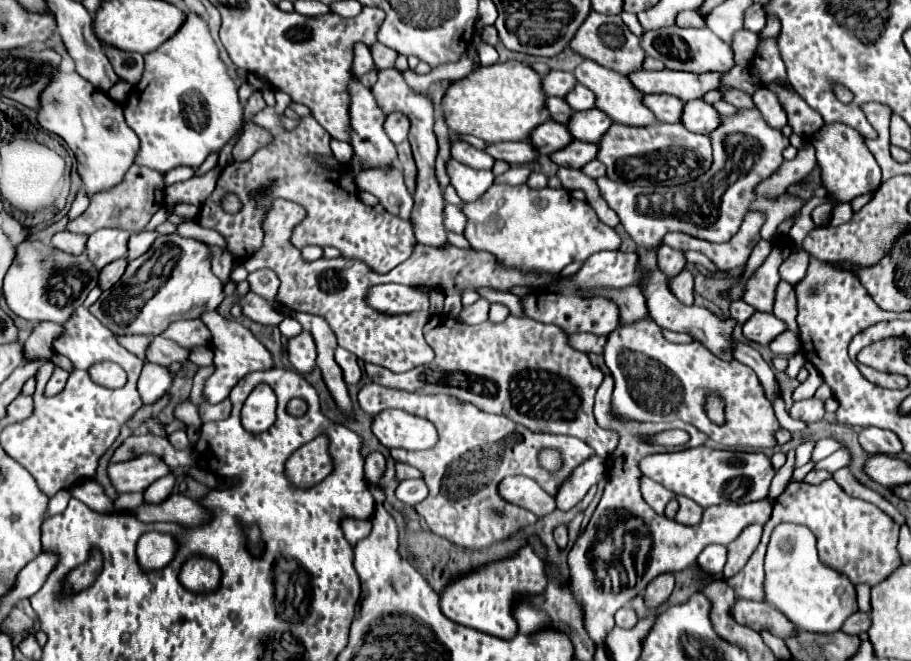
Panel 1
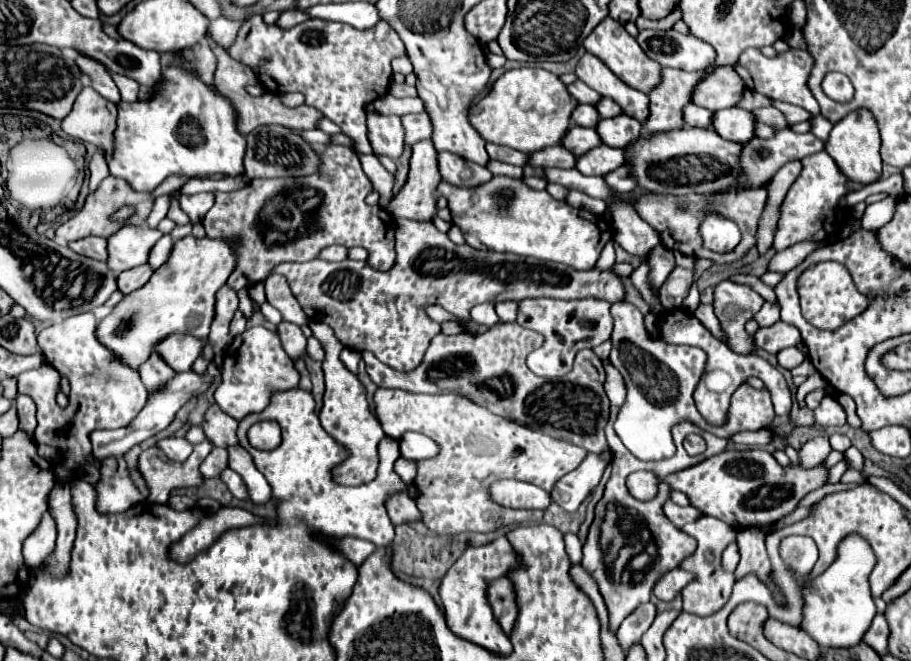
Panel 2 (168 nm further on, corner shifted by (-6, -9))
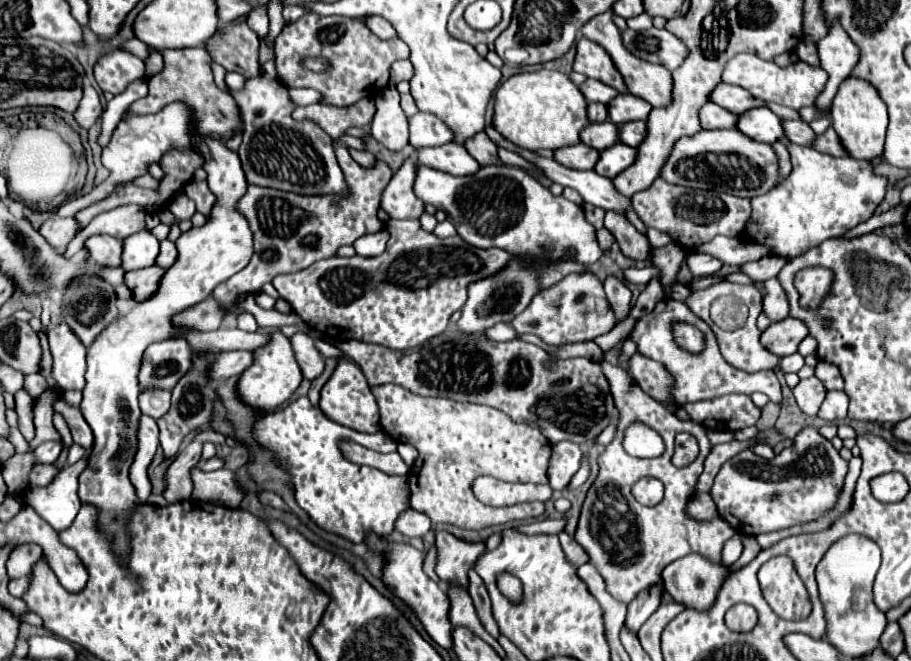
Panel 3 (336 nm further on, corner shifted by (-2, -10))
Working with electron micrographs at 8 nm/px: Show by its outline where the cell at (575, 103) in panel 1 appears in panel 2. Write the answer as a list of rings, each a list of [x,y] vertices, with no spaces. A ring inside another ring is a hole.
[[[602,99],[602,103],[598,103],[596,105],[598,107],[598,111],[602,111],[602,117],[616,117],[616,115],[622,115],[622,107],[616,103],[616,101],[612,101],[612,99]]]

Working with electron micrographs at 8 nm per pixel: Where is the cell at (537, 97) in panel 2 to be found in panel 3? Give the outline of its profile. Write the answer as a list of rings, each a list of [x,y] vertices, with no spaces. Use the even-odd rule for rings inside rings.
[[[520,72],[500,84],[492,124],[506,140],[512,140],[512,144],[520,148],[530,148],[532,152],[540,148],[556,150],[572,146],[580,142],[580,130],[588,124],[586,98],[562,72]]]

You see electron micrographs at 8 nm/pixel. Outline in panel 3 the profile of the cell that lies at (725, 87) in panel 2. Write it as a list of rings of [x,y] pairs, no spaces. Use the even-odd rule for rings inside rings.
[[[720,82],[714,88],[714,92],[710,94],[710,102],[718,104],[718,106],[726,108],[728,112],[734,112],[734,114],[746,112],[750,108],[764,106],[764,102],[750,96],[750,92],[746,92],[744,88],[738,88],[738,86],[732,86],[732,84],[726,84],[726,82]]]

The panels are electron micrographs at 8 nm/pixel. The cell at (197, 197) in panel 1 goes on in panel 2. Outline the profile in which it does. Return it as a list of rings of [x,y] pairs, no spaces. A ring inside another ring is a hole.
[[[196,193],[196,195],[180,195],[178,197],[182,211],[190,217],[190,221],[196,225],[204,219],[206,211],[214,205],[212,193]]]

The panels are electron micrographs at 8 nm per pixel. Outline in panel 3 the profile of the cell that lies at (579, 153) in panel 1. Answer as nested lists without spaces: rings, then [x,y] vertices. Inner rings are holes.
[[[622,142],[614,144],[612,148],[602,150],[602,156],[598,158],[598,164],[594,166],[594,172],[606,178],[616,178],[622,170],[626,170],[636,158],[636,148],[630,148]]]

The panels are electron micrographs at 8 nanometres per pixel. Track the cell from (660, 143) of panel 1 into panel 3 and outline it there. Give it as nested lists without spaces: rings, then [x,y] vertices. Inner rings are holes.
[[[700,130],[694,136],[682,136],[674,144],[660,178],[668,184],[678,184],[698,190],[720,190],[742,198],[754,198],[766,194],[776,186],[778,164],[770,144],[754,142],[732,130]]]

